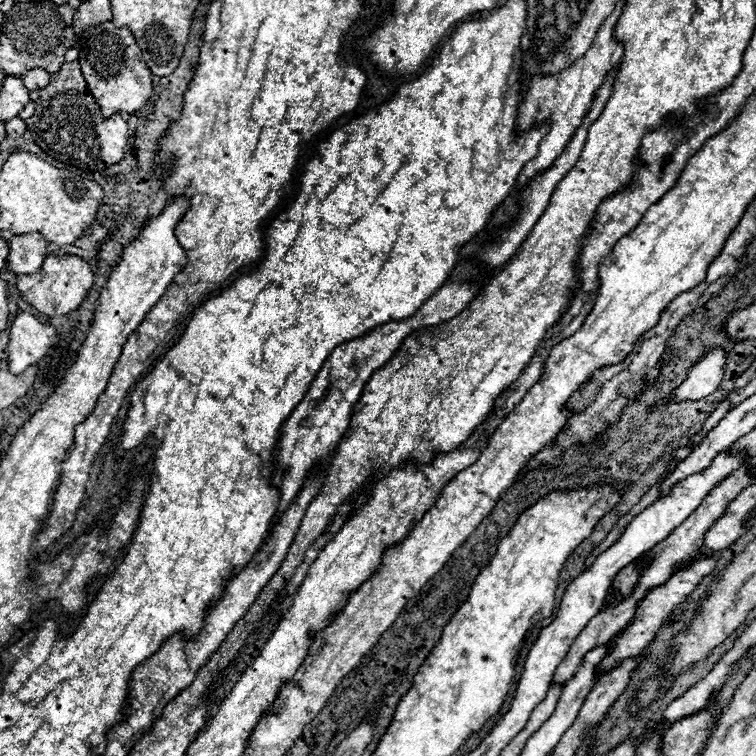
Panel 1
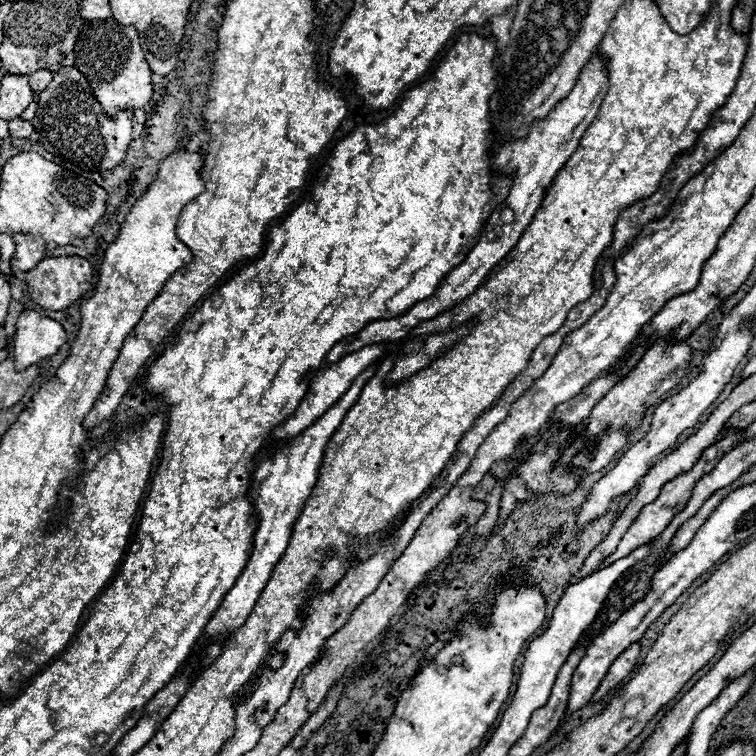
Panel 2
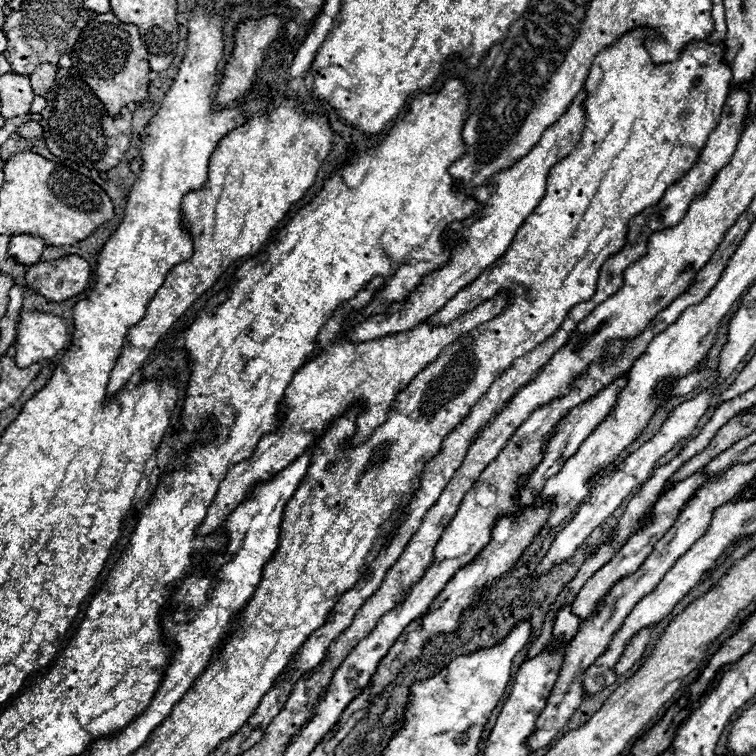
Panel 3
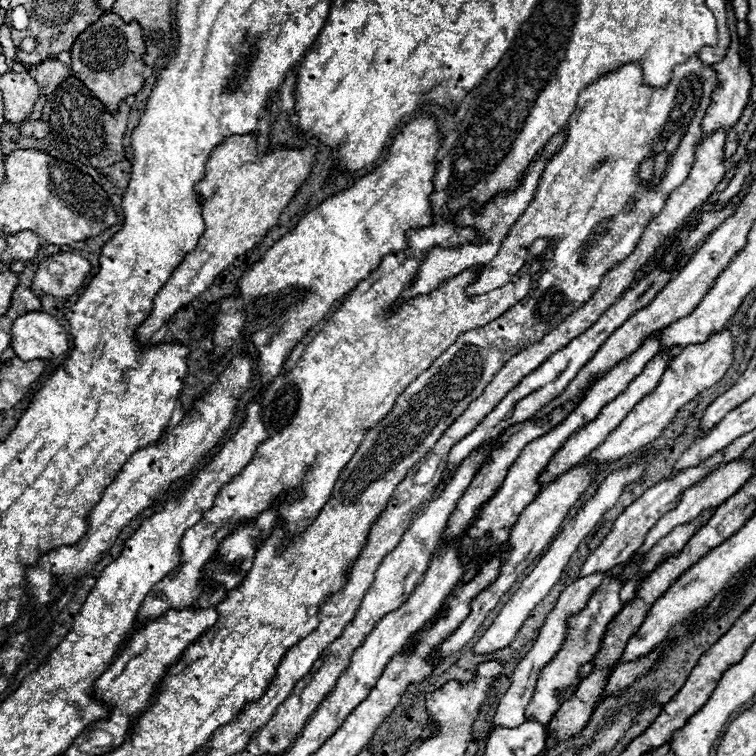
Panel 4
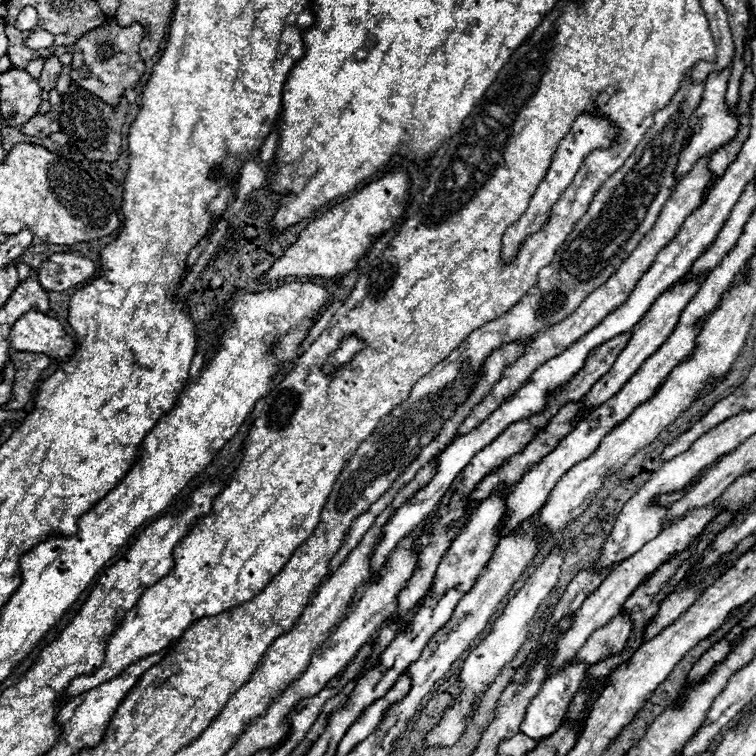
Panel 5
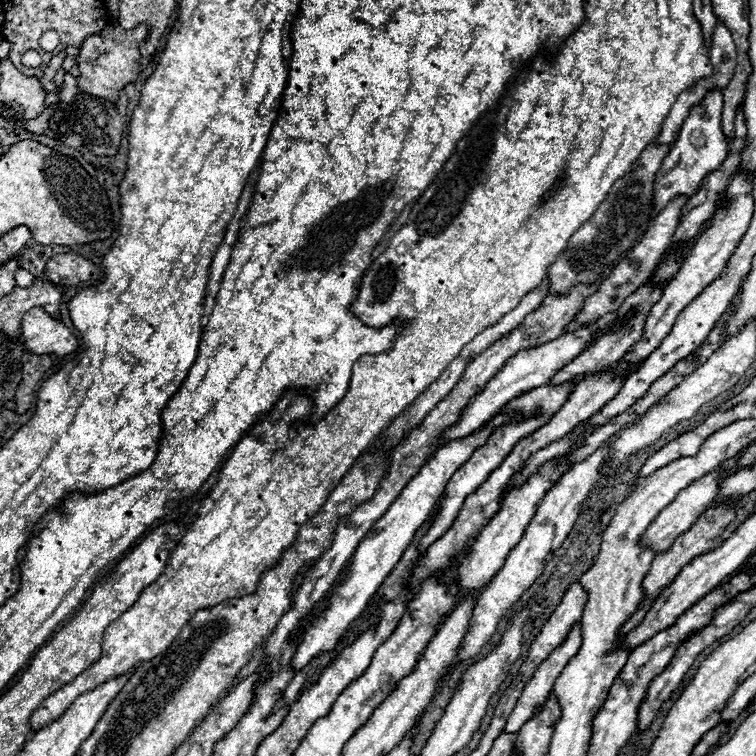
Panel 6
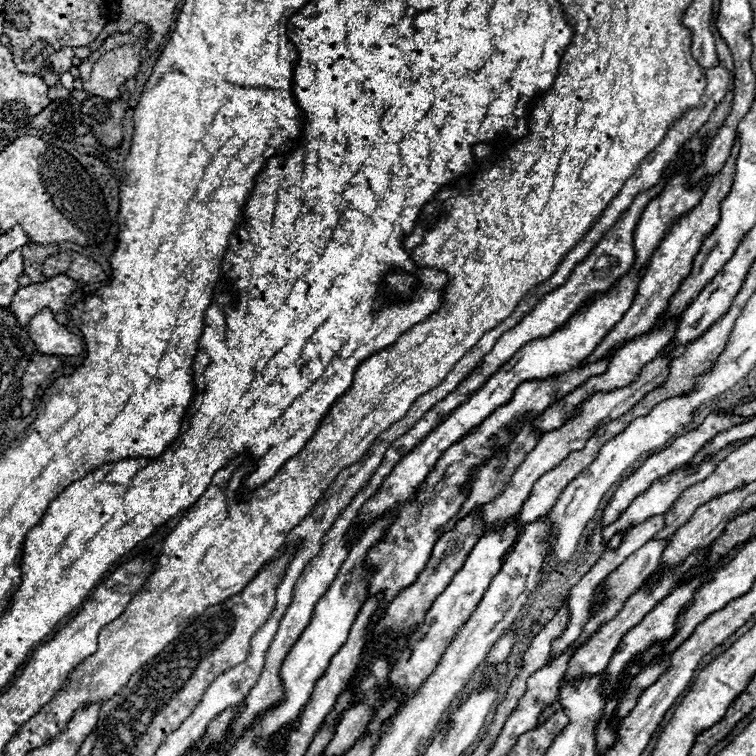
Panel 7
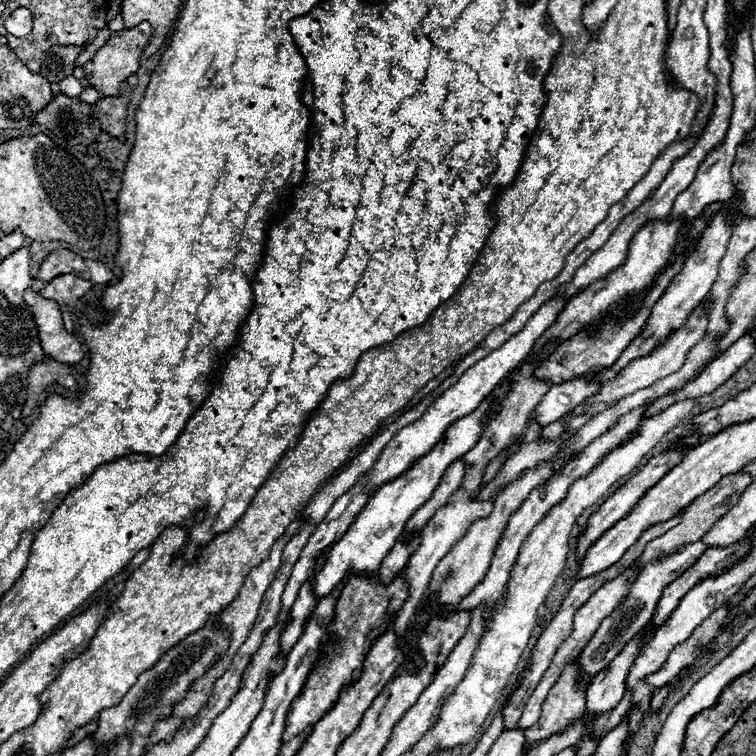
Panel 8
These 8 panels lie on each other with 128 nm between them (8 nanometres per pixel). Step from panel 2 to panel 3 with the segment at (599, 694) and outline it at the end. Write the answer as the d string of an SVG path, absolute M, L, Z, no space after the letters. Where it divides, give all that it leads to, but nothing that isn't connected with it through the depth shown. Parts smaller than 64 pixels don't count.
M650 626L650 630L640 630L640 634L636 634L636 638L632 638L632 642L628 642L628 646L624 648L622 658L616 662L616 668L614 668L616 676L626 674L634 666L634 662L638 662L642 658L652 630L654 630L654 626Z

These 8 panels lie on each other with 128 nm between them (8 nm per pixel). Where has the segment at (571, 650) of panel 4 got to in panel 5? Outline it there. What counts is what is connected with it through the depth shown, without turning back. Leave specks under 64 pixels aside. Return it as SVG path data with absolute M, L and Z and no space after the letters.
M568 662L568 664L564 664L564 668L560 668L558 672L550 674L544 680L542 688L538 690L536 698L532 698L532 702L528 704L528 710L524 714L524 722L520 724L520 730L524 734L528 734L530 738L536 738L536 740L542 740L544 736L552 734L560 726L560 722L562 722L562 718L564 718L564 714L568 710L570 700L578 692L580 682L584 680L584 672L586 672L586 664L584 662Z

